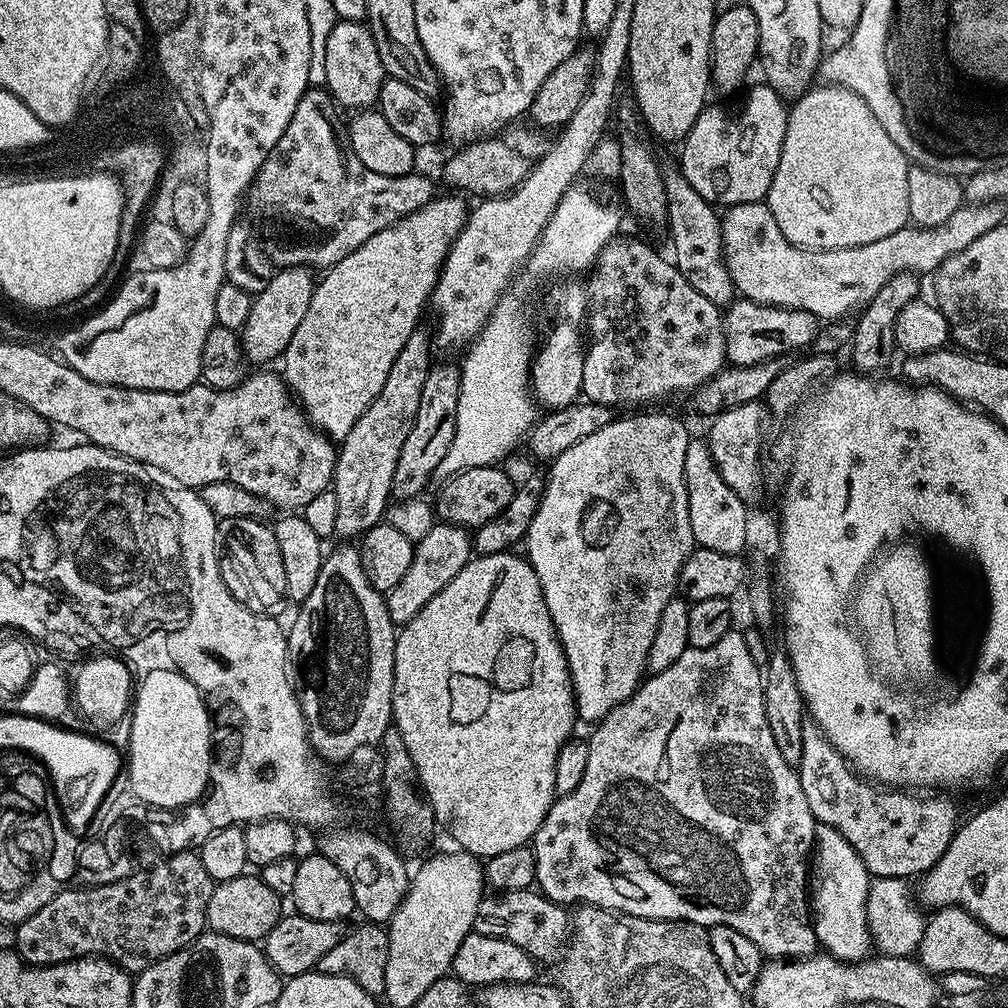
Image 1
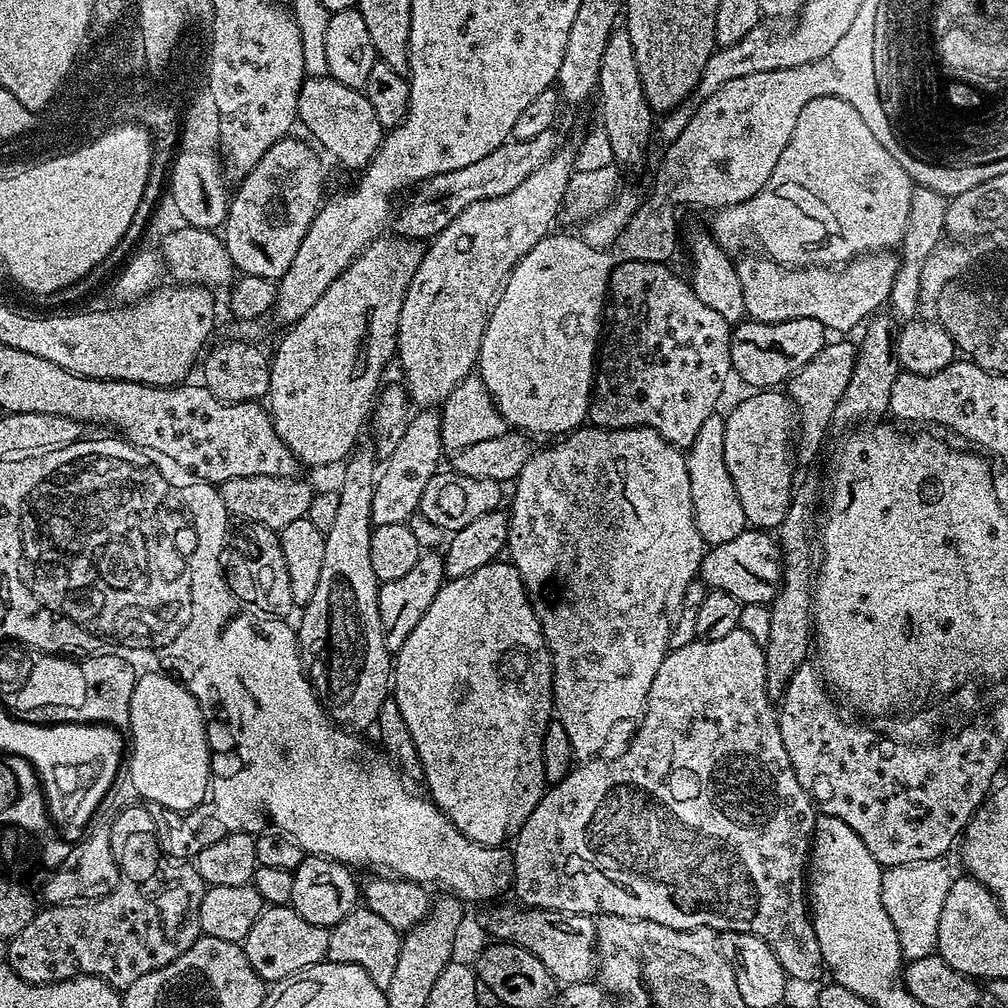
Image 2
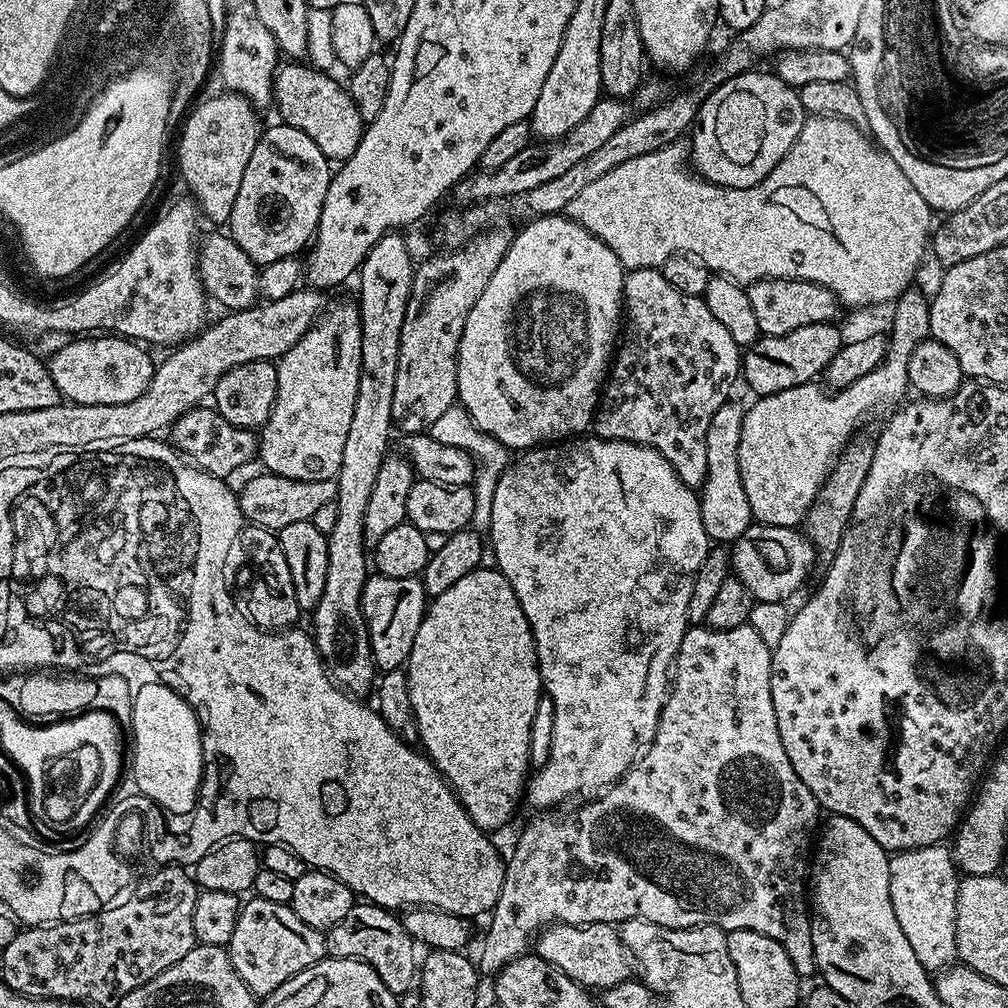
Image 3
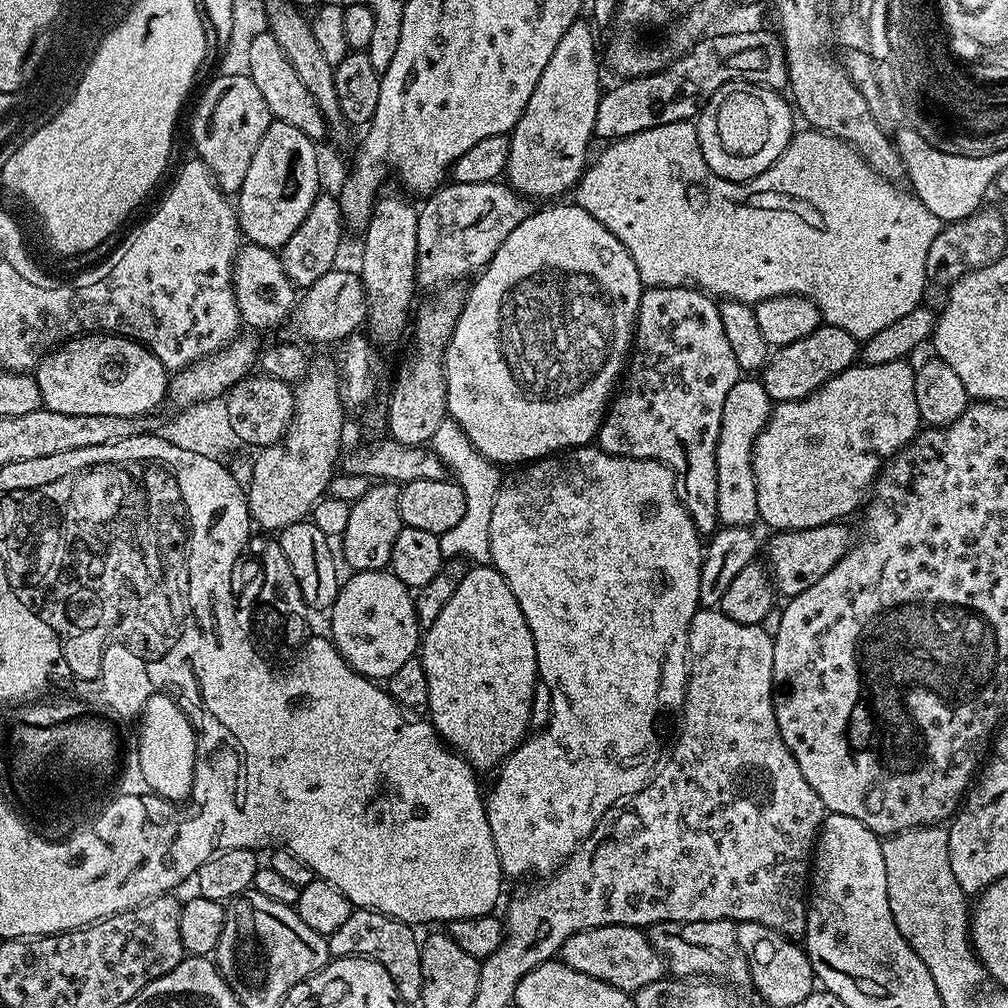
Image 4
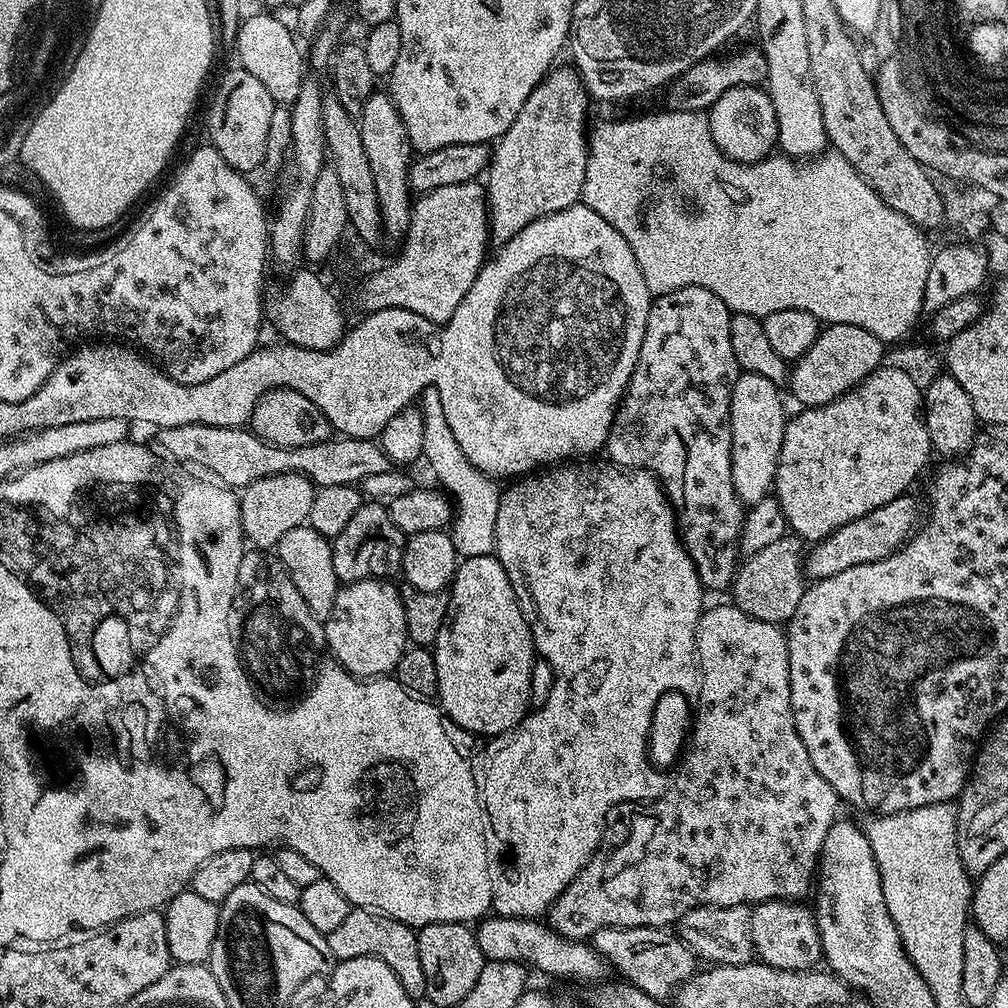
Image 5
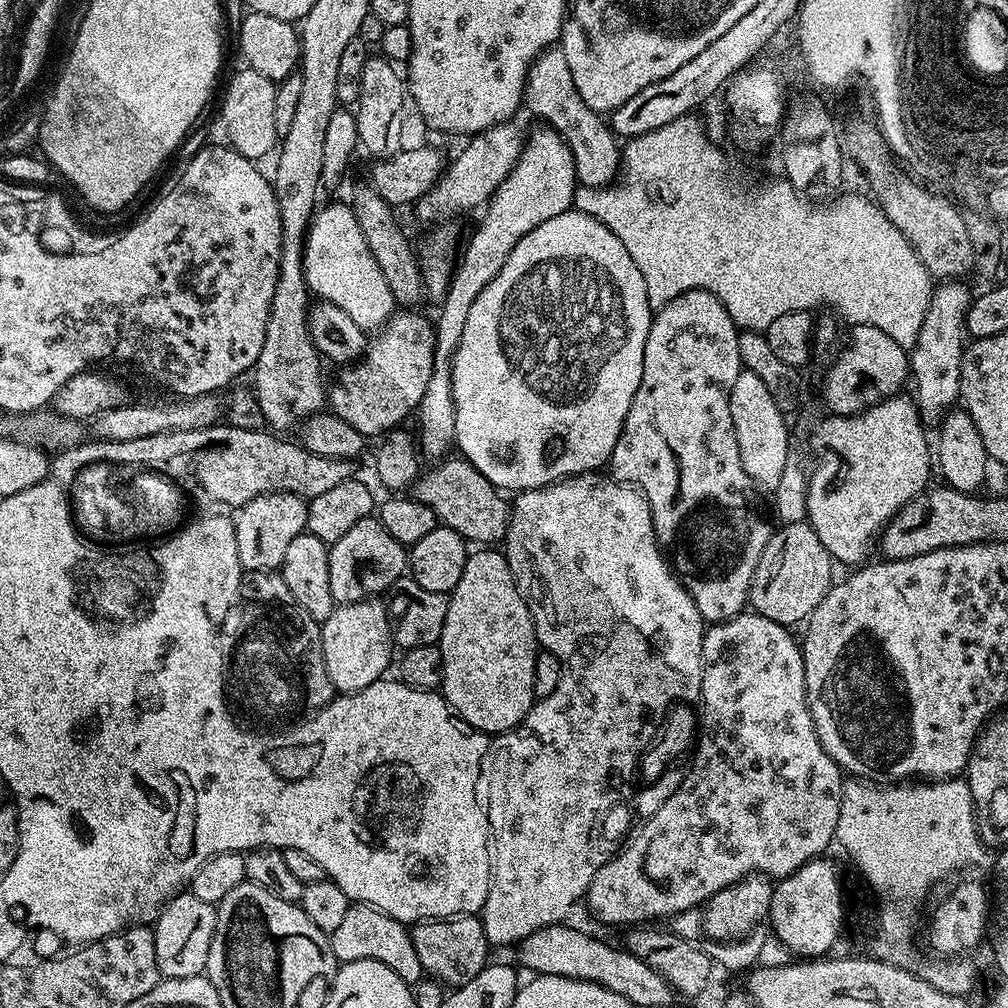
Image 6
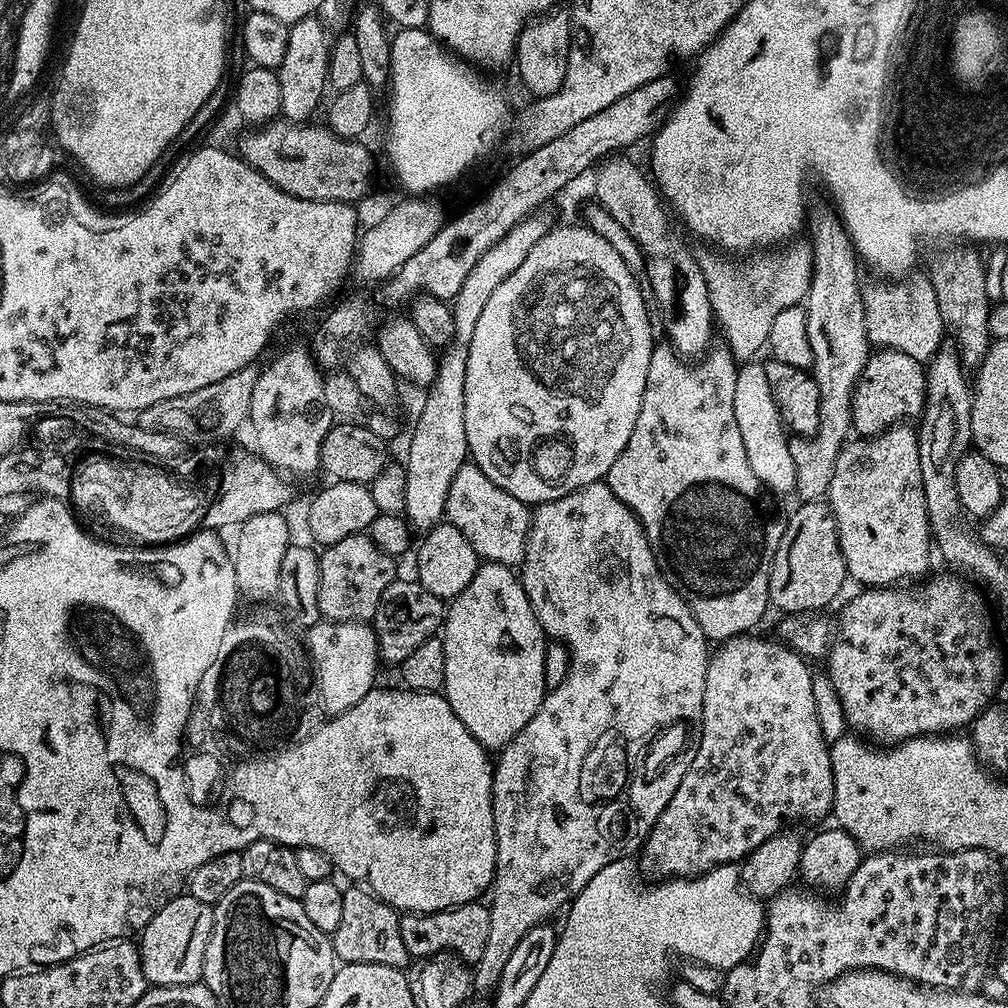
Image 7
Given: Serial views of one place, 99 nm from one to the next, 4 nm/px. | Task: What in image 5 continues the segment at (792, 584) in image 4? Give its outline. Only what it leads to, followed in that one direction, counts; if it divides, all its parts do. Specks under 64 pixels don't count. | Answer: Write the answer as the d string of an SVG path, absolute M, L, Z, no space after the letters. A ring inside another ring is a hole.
M905 494L886 502L886 506L878 506L878 510L870 510L862 518L854 518L854 522L846 522L838 530L834 530L824 540L815 541L812 548L807 549L802 560L805 577L815 582L822 578L830 578L834 574L842 574L842 570L850 570L850 566L862 566L870 562L878 562L890 554L898 552L918 527L916 520L916 500L912 494Z

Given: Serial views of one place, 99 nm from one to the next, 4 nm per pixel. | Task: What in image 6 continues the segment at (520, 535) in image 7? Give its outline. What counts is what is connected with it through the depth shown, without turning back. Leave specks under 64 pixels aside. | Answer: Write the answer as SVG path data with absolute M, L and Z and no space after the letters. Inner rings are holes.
M452 459L437 463L440 465L429 472L428 469L421 471L410 487L411 499L430 506L437 521L454 530L465 542L476 546L499 545L508 529L509 501L500 497L503 496L501 489L495 488L468 459Z

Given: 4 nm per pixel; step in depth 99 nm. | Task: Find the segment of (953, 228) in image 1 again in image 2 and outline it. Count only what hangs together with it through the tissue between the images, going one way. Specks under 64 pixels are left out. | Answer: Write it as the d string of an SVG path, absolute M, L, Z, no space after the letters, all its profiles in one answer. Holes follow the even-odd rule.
M892 250L883 252L866 252L849 260L843 266L809 266L794 268L787 264L779 264L777 260L769 260L763 254L757 256L741 255L736 260L738 278L742 278L742 294L746 294L746 313L758 322L790 322L794 318L814 318L822 322L825 329L836 331L836 334L848 334L851 328L859 329L873 314L890 301L890 290L894 286L894 278L900 270L897 253Z

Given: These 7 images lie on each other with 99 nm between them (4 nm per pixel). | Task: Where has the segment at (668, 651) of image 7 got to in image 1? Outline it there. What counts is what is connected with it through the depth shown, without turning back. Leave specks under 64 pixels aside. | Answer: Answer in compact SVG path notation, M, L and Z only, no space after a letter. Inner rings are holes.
M644 410L641 416L628 416L632 414L624 414L621 418L613 418L609 424L602 426L602 430L598 430L595 434L590 434L587 438L582 438L582 442L574 442L574 446L570 446L570 450L562 450L562 454L558 454L556 459L551 461L549 472L546 472L544 482L544 493L540 495L538 502L538 510L534 514L534 518L528 527L528 534L522 541L523 551L526 553L526 559L532 564L534 574L538 574L538 582L542 586L542 598L546 602L546 610L550 610L550 618L554 622L554 630L560 639L562 650L566 654L566 662L570 670L570 678L572 679L572 693L576 695L576 714L581 721L592 720L598 722L606 714L610 714L610 710L614 710L622 702L626 702L636 693L636 689L642 683L642 677L646 672L648 655L650 654L650 642L654 642L654 633L658 631L658 622L662 619L662 610L666 610L666 602L670 602L672 597L677 595L678 585L680 583L680 571L686 562L686 558L692 552L692 549L697 547L696 539L694 538L694 530L690 530L690 510L688 509L688 499L686 498L686 478L684 477L684 467L686 466L686 446L690 439L688 428L676 416L667 416L664 412L652 412L656 410Z

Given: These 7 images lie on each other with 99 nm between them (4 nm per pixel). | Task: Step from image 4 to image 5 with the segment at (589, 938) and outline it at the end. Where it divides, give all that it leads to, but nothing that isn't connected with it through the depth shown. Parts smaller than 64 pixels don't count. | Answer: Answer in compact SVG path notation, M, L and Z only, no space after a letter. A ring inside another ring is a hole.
M603 928L590 937L590 943L609 969L620 975L617 977L621 981L650 994L655 1000L667 1001L698 968L697 957L681 942L679 935L664 928Z

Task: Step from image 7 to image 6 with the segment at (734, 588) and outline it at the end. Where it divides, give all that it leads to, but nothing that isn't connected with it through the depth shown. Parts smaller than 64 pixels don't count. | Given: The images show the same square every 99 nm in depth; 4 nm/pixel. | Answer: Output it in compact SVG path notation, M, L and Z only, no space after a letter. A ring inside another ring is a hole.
M695 288L689 292L679 293L670 303L658 309L652 317L650 334L646 338L646 350L642 362L642 382L638 382L638 394L634 394L634 402L630 402L630 410L626 410L626 422L622 426L622 434L618 434L618 442L614 446L614 454L610 461L612 479L639 488L646 498L654 518L656 539L660 541L661 549L666 550L667 559L670 561L675 575L680 577L684 583L684 589L694 598L694 606L698 606L700 617L706 622L728 620L745 611L754 570L758 566L758 558L762 558L762 550L766 550L768 539L774 531L773 525L768 525L769 517L766 512L766 517L764 517L764 512L760 509L760 500L756 497L757 489L746 474L746 470L742 470L742 458L738 454L738 438L736 431L732 429L732 419L730 418L730 390L734 387L734 381L737 380L738 374L742 371L738 354L739 337L740 332L736 323L730 318L726 306L722 306L722 302L718 302L718 298L714 298L714 294L710 294L706 290Z

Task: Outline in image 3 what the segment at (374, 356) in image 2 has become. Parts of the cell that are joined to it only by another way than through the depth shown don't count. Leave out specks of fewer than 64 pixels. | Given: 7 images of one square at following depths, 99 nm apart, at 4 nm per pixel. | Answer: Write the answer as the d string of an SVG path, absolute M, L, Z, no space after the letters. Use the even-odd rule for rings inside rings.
M355 303L340 304L333 312L325 311L310 330L276 364L277 398L272 413L258 432L258 456L264 468L276 476L296 481L326 481L340 472L354 398L358 398L358 380L362 366L362 326L360 309Z

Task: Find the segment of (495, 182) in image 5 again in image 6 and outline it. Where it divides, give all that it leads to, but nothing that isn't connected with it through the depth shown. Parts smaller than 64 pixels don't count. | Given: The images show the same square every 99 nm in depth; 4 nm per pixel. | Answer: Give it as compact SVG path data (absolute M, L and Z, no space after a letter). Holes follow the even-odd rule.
M536 127L540 128L527 133L518 162L510 170L510 174L506 174L506 178L483 209L484 218L477 226L476 233L469 238L468 249L465 252L463 249L459 253L452 281L439 301L440 313L434 316L436 329L434 370L430 374L430 383L426 385L426 394L422 394L422 402L418 409L418 417L420 416L418 447L425 457L447 457L448 447L450 449L453 447L456 438L452 359L458 350L458 342L462 342L462 329L466 326L466 314L470 314L470 306L474 306L478 294L486 290L494 274L502 270L502 262L510 258L510 250L514 250L514 246L518 246L518 242L522 242L522 238L526 238L526 234L530 234L534 226L542 226L542 222L558 218L558 214L569 211L576 199L578 181L574 154L555 128Z

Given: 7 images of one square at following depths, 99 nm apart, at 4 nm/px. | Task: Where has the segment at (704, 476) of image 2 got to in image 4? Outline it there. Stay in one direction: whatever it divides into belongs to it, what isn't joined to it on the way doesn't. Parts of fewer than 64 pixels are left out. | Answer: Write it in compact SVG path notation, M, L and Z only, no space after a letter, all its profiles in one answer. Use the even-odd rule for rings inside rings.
M741 378L730 386L722 406L722 426L718 430L718 518L726 528L752 528L758 520L758 486L754 478L752 451L758 434L766 426L774 407L760 378Z

